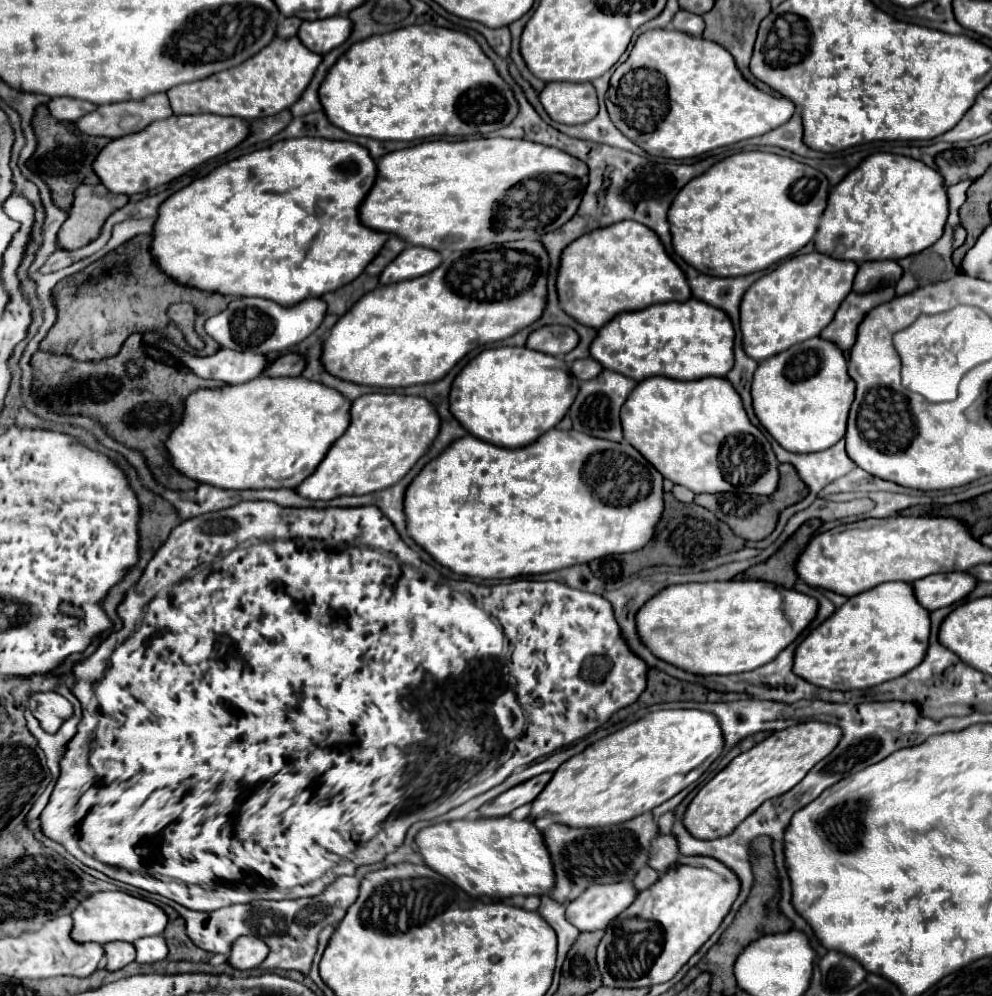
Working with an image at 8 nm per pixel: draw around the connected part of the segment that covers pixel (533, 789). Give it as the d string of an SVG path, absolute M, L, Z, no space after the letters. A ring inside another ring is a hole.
M544 772L540 776L534 776L514 788L510 788L508 792L500 794L498 798L494 798L492 802L486 802L484 806L480 806L480 816L482 818L500 818L500 816L508 816L512 810L516 810L518 806L524 806L528 802L532 802L542 790L544 786L550 782L552 772Z

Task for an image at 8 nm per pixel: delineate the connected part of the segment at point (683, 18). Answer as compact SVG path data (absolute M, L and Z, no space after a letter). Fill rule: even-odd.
M678 10L678 14L672 20L672 28L680 30L680 32L686 32L690 36L700 36L702 30L704 30L704 20L698 14L692 14L692 12L686 12L686 10Z

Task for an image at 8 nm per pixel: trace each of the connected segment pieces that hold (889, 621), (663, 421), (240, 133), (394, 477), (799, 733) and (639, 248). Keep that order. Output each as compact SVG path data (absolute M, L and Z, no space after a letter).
M888 582L878 584L858 596L850 596L830 618L826 618L818 628L814 628L794 652L794 674L806 682L826 688L826 690L866 690L878 686L886 680L898 678L918 666L928 648L930 634L930 612L924 610L912 592L908 582Z
M650 376L636 384L622 406L624 440L634 446L650 464L670 482L690 488L694 494L702 492L746 492L772 494L778 486L778 460L766 436L750 424L742 398L726 378L702 380L674 380L666 376Z
M194 114L170 116L146 126L138 134L122 136L108 142L94 162L94 172L100 182L114 194L140 194L154 190L202 162L228 152L248 136L248 122L240 118Z
M366 394L352 402L350 426L330 446L326 458L318 464L296 492L308 500L332 500L336 496L362 496L394 486L424 456L438 434L440 418L424 398L402 394Z
M816 720L794 724L786 730L774 732L754 748L736 756L694 796L682 818L684 828L698 840L728 836L762 802L794 788L816 762L826 758L836 748L840 738L842 732L838 726Z
M634 220L592 230L570 242L560 254L556 292L566 314L596 330L620 312L670 300L682 302L692 296L682 270L664 252L658 236Z

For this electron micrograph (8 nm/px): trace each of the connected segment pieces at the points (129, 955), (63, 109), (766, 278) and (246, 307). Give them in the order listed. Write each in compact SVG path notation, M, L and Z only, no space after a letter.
M110 942L104 946L104 952L106 952L106 970L110 972L124 968L136 958L136 950L128 942Z
M54 98L50 100L48 104L48 110L54 118L62 120L62 122L74 122L78 120L80 116L88 114L90 110L94 110L96 106L90 104L90 102L82 102L82 100L76 100L76 98Z
M812 252L794 256L774 268L770 274L764 274L742 298L740 332L744 352L756 362L762 362L802 340L820 336L820 332L834 318L840 302L852 290L856 270L856 262L842 262Z
M236 298L226 310L206 320L204 330L222 348L230 350L250 350L254 354L272 354L296 346L308 338L322 322L326 312L326 302L320 298L306 298L294 306L280 306L264 298Z

